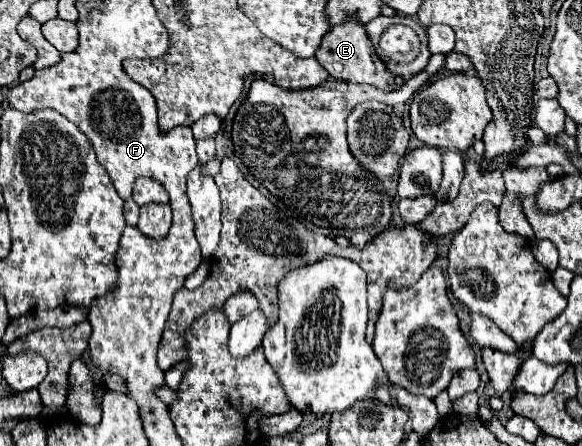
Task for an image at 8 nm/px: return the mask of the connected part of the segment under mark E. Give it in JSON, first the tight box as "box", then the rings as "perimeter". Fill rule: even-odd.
{"box":[315,19,405,91],"perimeter":[[[347,19],[347,23],[333,27],[329,31],[329,35],[325,35],[325,39],[323,39],[315,57],[329,71],[329,75],[333,79],[351,81],[351,83],[365,83],[365,85],[373,85],[373,87],[383,89],[383,91],[395,91],[405,83],[403,77],[391,75],[391,71],[379,59],[375,47],[371,45],[365,27],[357,19]]]}

